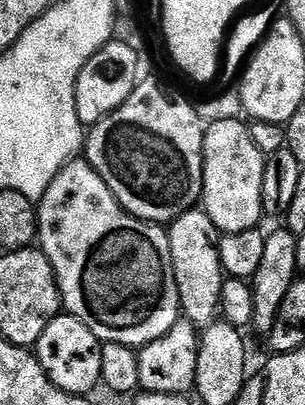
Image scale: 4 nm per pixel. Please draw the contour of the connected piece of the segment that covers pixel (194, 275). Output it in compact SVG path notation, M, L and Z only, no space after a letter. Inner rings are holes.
M195 208L184 212L180 218L172 221L168 233L171 244L171 258L175 278L178 282L181 313L197 330L203 330L215 323L222 306L226 273L220 261L218 233L214 222L210 222L208 213Z

